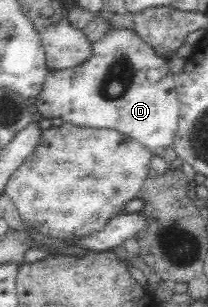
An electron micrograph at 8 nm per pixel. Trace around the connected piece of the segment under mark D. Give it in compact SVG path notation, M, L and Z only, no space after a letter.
M110 26L110 32L92 44L92 58L80 66L51 70L44 80L42 92L36 97L35 115L45 118L60 116L64 123L82 128L109 128L136 142L142 143L153 155L163 158L172 170L182 170L185 163L174 150L173 142L180 122L180 101L173 74L168 69L168 58L161 57L137 33Z

